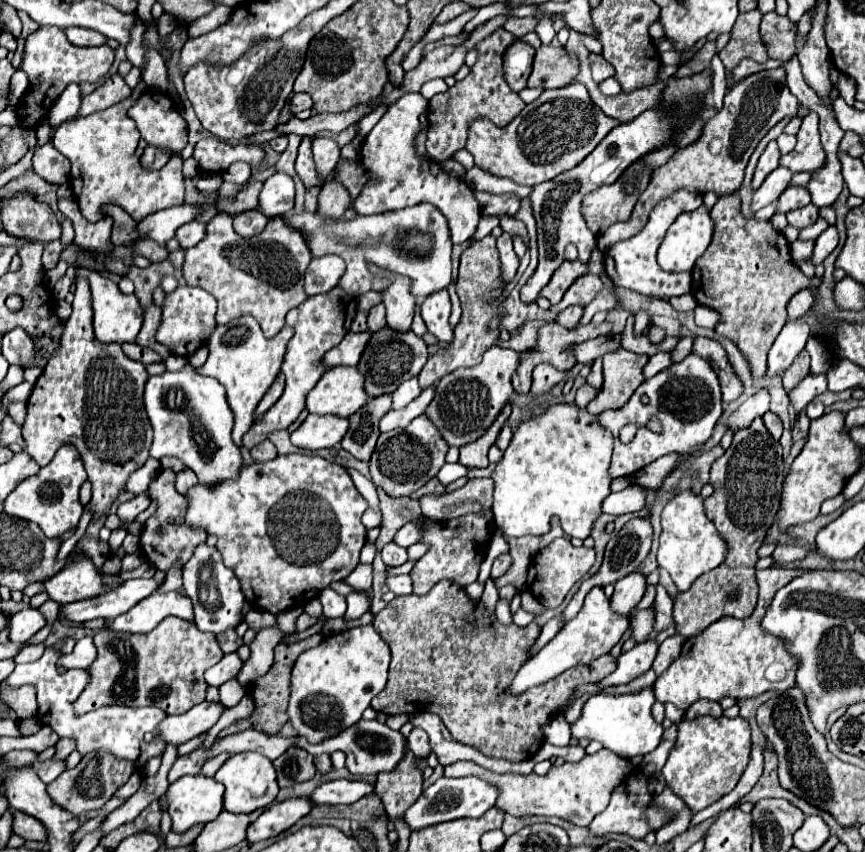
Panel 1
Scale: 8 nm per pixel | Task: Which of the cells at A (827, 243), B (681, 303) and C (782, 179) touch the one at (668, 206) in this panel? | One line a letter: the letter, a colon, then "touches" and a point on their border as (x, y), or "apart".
A: apart
B: touches (679, 295)
C: apart

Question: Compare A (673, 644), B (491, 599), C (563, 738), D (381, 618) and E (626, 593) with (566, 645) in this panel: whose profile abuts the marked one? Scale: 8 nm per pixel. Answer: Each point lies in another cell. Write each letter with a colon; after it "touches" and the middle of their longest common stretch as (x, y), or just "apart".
A: apart
B: apart
C: apart
D: touches (548, 681)
E: touches (613, 612)

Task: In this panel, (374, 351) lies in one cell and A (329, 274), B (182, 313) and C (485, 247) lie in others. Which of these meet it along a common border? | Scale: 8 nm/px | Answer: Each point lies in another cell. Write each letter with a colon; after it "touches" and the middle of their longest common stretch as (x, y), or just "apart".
A: apart
B: apart
C: touches (423, 366)

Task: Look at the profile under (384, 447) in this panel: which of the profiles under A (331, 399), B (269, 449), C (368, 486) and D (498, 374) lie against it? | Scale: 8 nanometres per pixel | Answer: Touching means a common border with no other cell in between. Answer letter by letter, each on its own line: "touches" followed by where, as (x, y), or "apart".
A: apart
B: apart
C: touches (374, 483)
D: touches (438, 430)

